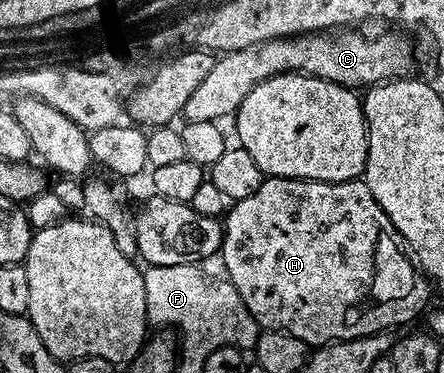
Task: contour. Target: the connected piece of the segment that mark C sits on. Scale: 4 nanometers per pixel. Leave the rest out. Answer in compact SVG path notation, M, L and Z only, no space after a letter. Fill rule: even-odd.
M334 30L288 36L285 40L265 40L263 44L219 55L204 82L200 82L200 86L196 86L195 92L188 97L188 102L184 102L181 115L192 122L218 122L223 119L221 116L233 117L256 85L282 72L318 76L321 80L330 80L355 90L411 75L414 56L410 53L409 42L400 33L361 36L358 32L361 31Z

